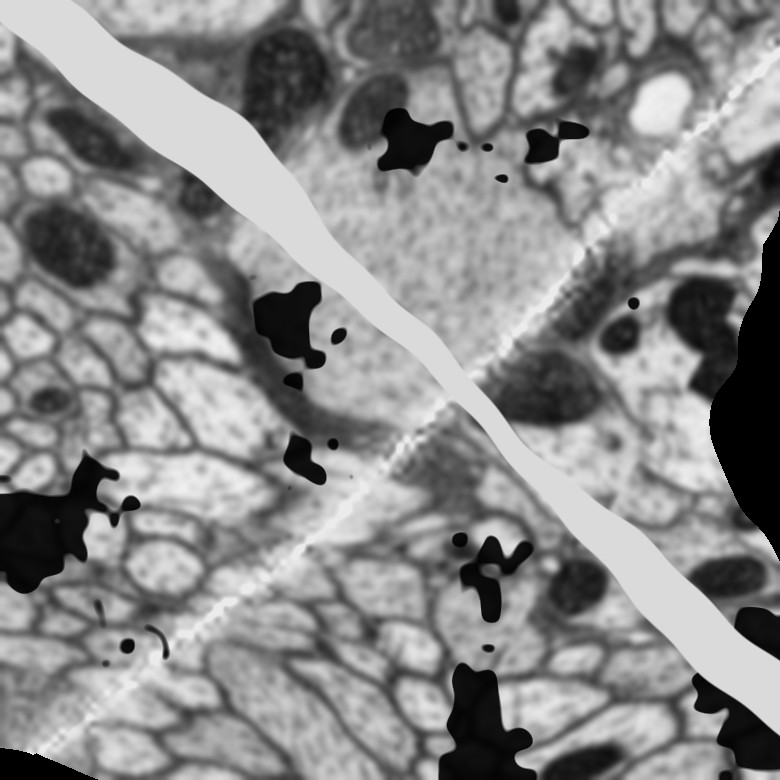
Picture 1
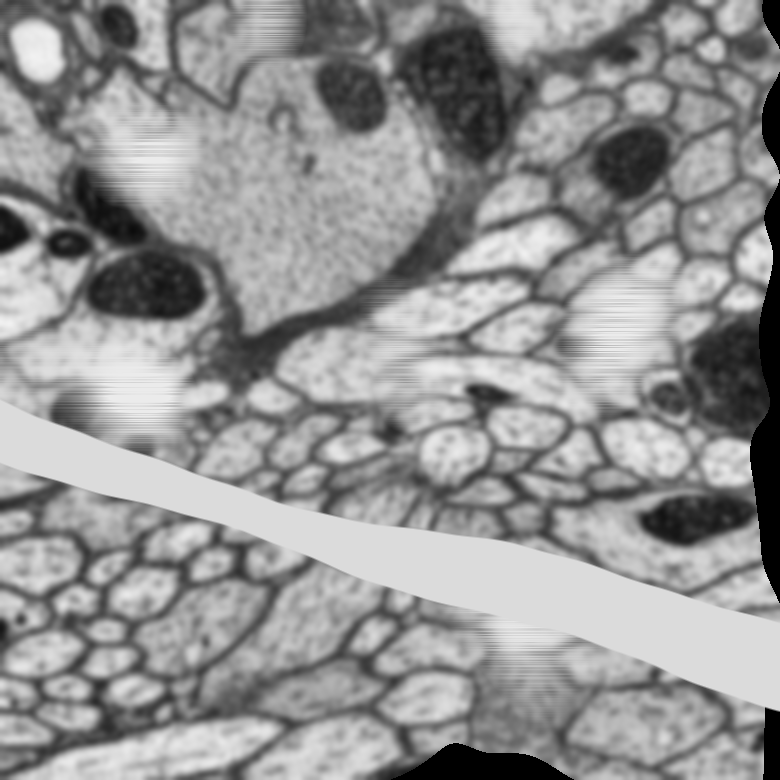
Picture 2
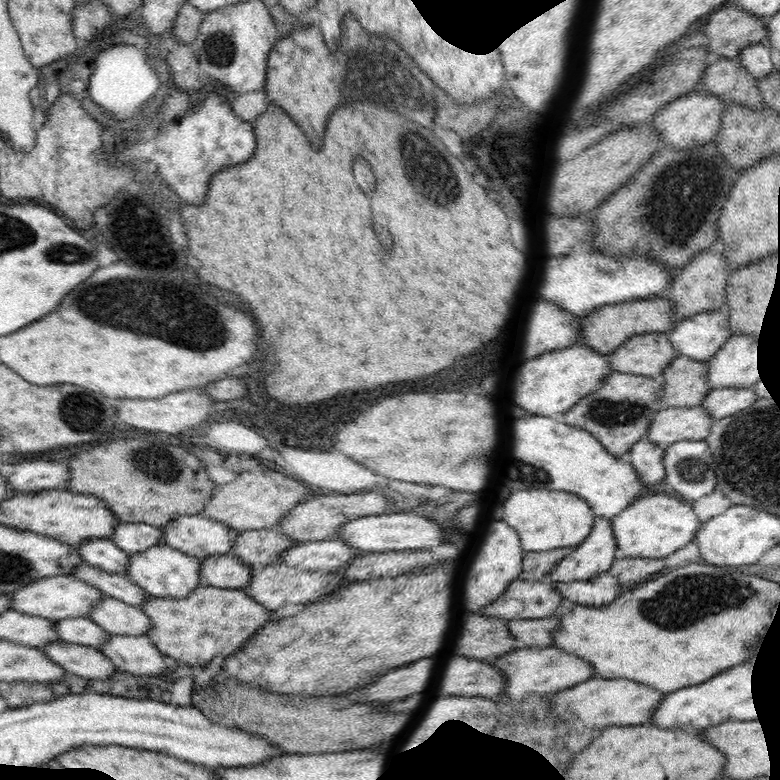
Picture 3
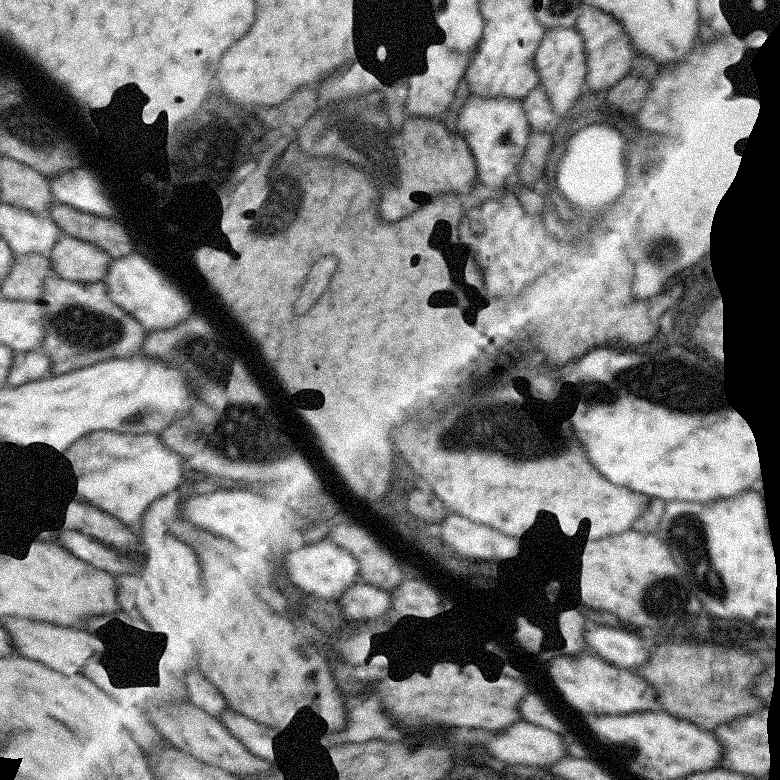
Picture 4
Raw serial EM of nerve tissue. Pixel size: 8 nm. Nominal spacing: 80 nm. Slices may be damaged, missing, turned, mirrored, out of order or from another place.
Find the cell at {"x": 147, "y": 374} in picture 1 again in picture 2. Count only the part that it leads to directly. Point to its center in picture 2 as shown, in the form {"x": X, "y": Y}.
{"x": 572, "y": 271}

